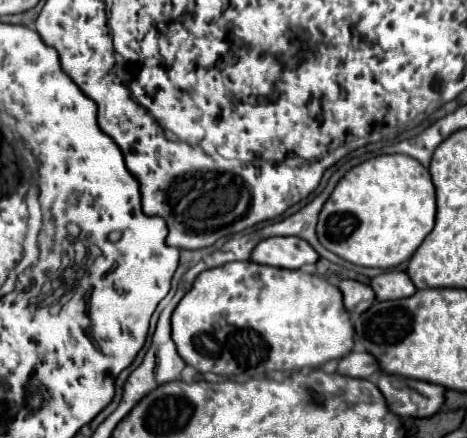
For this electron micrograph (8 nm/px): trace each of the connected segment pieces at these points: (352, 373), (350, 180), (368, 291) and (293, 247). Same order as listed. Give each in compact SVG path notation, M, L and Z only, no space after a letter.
M352 351L338 363L338 373L348 375L348 377L368 379L378 371L380 371L378 361L372 355L368 355L366 351Z
M380 155L346 173L318 219L318 239L332 253L360 267L390 269L408 261L434 229L436 189L430 173L406 155Z
M342 281L340 291L344 295L344 305L350 313L364 313L366 309L370 309L370 305L376 301L374 291L370 285L364 285L360 281Z
M270 237L254 247L250 261L282 269L300 269L306 263L316 263L318 257L308 241L300 237Z

